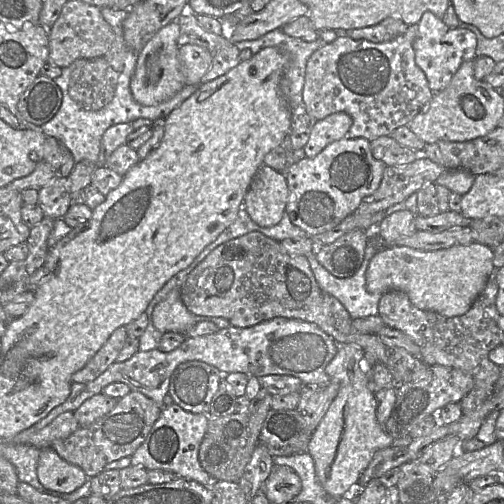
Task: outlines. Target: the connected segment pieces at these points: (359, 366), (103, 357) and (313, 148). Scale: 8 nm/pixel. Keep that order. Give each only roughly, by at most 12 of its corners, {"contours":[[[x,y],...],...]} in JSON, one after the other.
{"contours":[[[339,344],[338,393],[307,452],[319,483],[349,496],[394,441],[377,420],[364,350]],[[117,328],[72,383],[93,381],[116,362],[127,336]],[[345,112],[333,113],[313,126],[303,147],[312,158],[343,139],[352,125]]]}

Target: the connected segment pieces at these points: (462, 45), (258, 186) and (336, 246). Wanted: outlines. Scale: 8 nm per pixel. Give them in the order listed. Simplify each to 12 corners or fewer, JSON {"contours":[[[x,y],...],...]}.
{"contours":[[[426,11],[415,62],[432,92],[476,58],[476,35]],[[262,165],[243,207],[257,225],[281,221],[286,174]],[[350,231],[316,249],[319,263],[337,278],[360,268],[367,231]]]}

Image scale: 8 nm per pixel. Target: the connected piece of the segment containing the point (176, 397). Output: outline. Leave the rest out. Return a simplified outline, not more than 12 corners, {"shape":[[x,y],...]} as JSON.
{"shape":[[193,360],[170,378],[173,402],[208,414],[224,375]]}

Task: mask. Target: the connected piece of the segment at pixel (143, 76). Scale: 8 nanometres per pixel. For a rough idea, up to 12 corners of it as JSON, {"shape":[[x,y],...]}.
{"shape":[[178,20],[138,53],[130,90],[141,105],[185,85]]}

